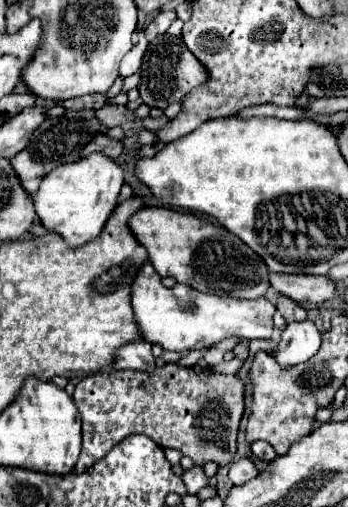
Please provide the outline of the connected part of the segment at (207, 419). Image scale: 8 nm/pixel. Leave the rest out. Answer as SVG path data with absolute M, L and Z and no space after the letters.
M166 363L156 369L152 375L144 375L140 371L100 371L92 377L84 377L74 391L74 403L82 417L82 453L74 467L74 473L80 475L92 463L102 459L120 439L126 435L148 435L160 447L174 447L188 455L194 465L204 465L206 461L214 461L218 465L226 465L232 461L236 453L236 433L238 423L244 413L244 385L236 377L212 373L202 375L190 367L182 367L178 363Z

